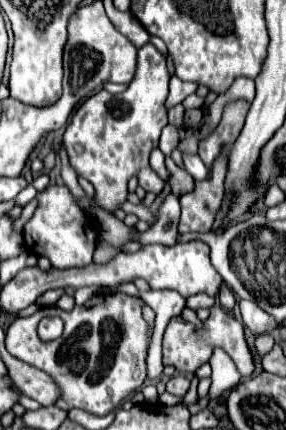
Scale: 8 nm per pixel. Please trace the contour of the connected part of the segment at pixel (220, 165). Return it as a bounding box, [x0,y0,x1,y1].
[178,148,226,232]

